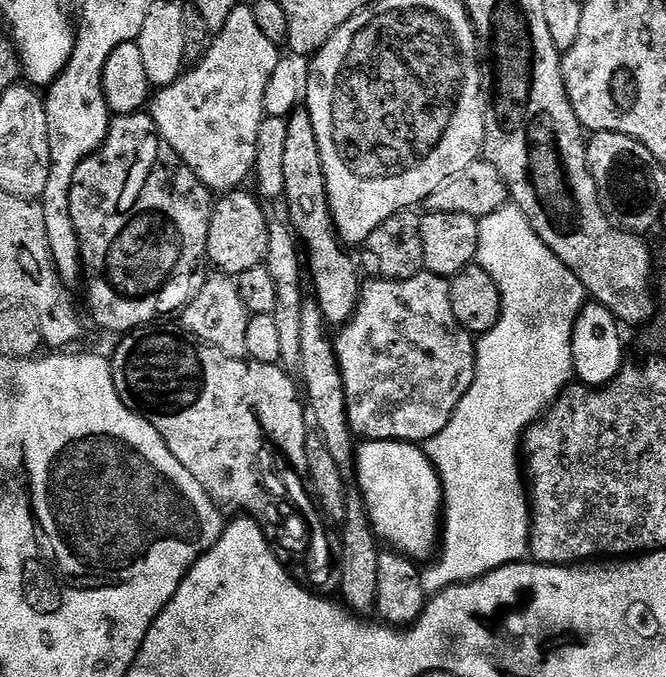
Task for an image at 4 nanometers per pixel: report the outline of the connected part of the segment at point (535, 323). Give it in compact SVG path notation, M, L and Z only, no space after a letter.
M509 202L494 214L479 217L479 222L475 263L486 270L498 286L500 320L476 340L474 382L466 398L458 402L446 430L426 444L428 459L435 466L440 475L440 485L444 487L442 539L438 544L438 555L431 561L432 568L425 567L420 573L424 591L429 594L444 592L453 584L466 584L496 568L523 561L529 555L532 509L522 471L522 441L528 427L541 419L561 392L573 383L572 335L576 320L586 307L584 287L545 246L542 238L538 238L520 207Z

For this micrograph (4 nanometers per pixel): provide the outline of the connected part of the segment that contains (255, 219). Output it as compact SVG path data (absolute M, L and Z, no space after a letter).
M237 190L224 194L215 201L208 235L207 263L217 268L217 273L228 278L238 278L246 270L261 267L267 261L270 246L270 219L264 208L248 193Z

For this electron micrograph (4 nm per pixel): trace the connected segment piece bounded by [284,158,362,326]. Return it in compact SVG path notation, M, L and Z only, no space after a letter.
M292 158L285 166L284 191L288 200L288 216L292 219L290 228L302 245L307 275L312 275L312 288L316 291L314 302L320 307L325 324L343 326L356 315L356 308L360 305L362 279L353 253L352 256L348 253L351 251L336 233L336 223L328 205L326 180L315 167L300 168L299 162Z

